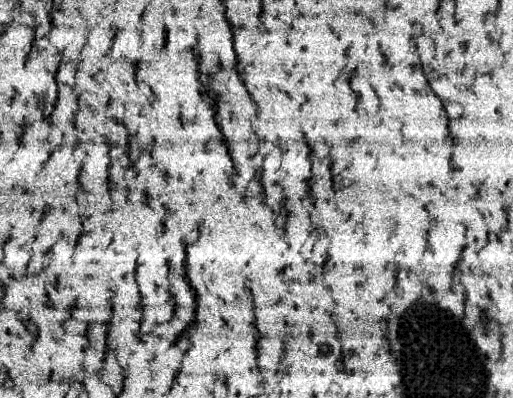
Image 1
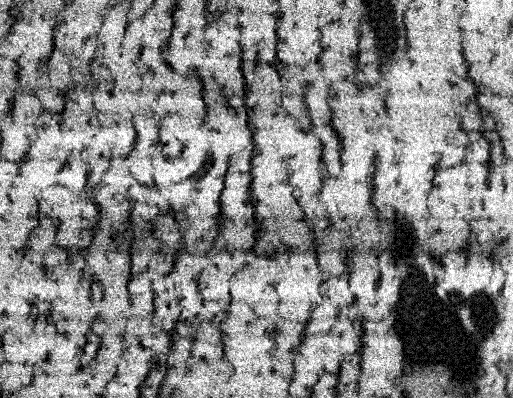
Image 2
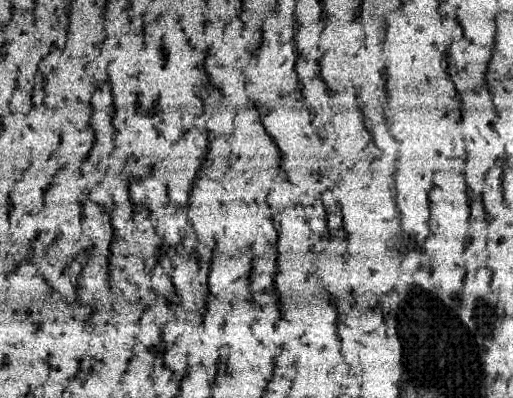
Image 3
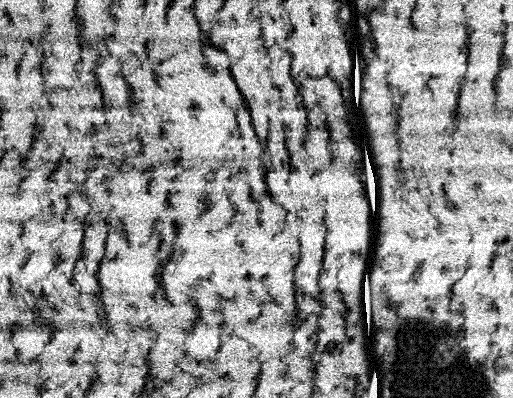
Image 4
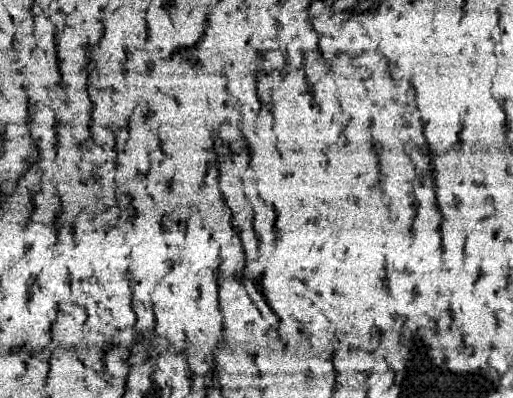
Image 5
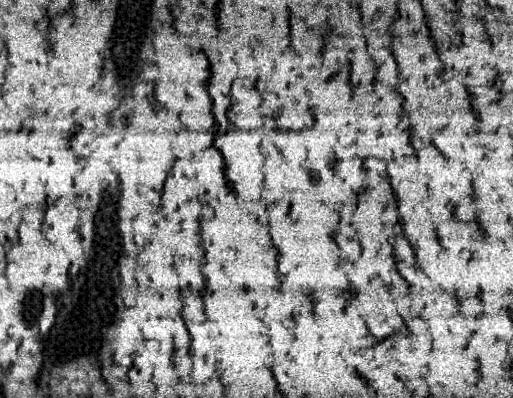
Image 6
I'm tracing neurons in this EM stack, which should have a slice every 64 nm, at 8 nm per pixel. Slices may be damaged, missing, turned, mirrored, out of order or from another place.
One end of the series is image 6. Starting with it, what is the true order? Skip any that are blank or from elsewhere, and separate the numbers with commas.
6, 2, 3, 1, 4, 5

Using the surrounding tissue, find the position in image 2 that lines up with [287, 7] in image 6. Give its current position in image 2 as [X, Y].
[225, 7]

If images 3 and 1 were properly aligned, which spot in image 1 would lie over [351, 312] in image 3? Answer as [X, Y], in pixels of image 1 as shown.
[351, 312]

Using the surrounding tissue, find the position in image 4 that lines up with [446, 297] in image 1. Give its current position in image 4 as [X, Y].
[447, 300]

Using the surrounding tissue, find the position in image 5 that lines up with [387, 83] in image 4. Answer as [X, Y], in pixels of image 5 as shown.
[392, 80]

